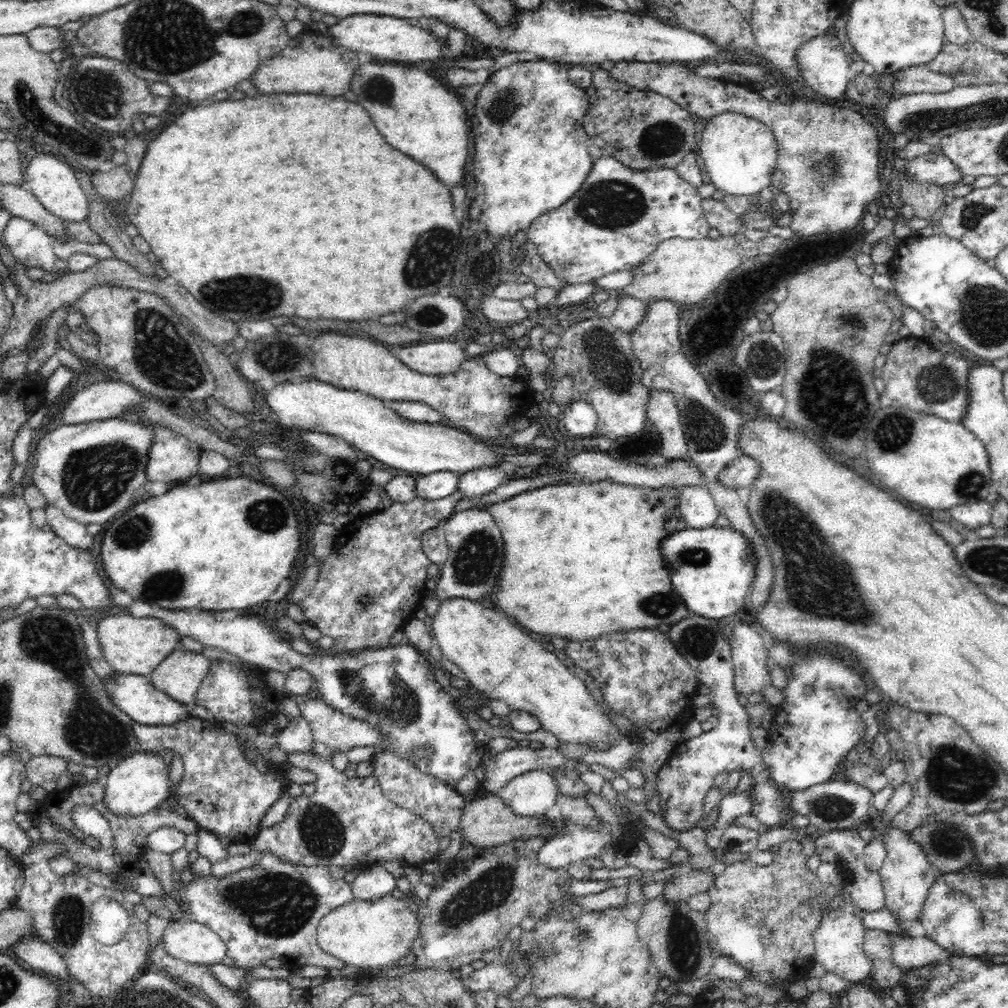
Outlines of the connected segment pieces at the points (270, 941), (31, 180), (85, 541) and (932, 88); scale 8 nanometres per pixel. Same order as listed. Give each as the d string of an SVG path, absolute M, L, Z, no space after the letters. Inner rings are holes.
M255 850L260 853L260 860L249 868L242 868L224 877L213 877L210 874L196 876L192 884L175 884L178 894L190 902L190 914L184 920L204 923L211 927L226 943L226 958L234 962L234 967L248 969L258 967L268 958L278 958L290 967L302 968L306 964L331 969L343 969L347 965L326 954L317 941L317 930L320 919L330 910L352 902L354 893L350 882L344 879L345 871L336 866L300 866L299 863L284 862L268 850ZM260 894L282 894L280 898L270 898L260 906Z
M37 154L24 165L25 187L33 192L40 205L62 221L85 222L89 214L89 198L80 186L79 179L71 165L54 155Z
M46 505L45 512L46 522L50 525L51 530L62 537L68 545L86 551L96 547L87 527L66 517L56 506Z
M923 65L911 66L895 74L891 88L904 94L940 94L950 92L955 87L955 81L950 74L932 72Z

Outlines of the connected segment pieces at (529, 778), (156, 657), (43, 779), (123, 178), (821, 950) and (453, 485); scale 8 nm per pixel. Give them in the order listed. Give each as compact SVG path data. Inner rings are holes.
M536 770L515 776L496 794L520 816L541 816L555 805L560 792L555 771Z
M128 613L104 614L100 620L97 618L96 634L105 660L120 675L149 677L168 654L181 648L179 643L182 635L160 618L134 618Z
M51 755L34 756L27 764L26 778L32 788L42 786L49 794L56 792L56 780L67 771L68 762Z
M126 165L108 167L91 175L92 186L105 200L120 199L131 194L134 179L130 177Z
M852 905L828 909L822 914L820 924L814 933L815 951L812 954L814 962L820 962L831 973L854 983L862 982L872 975L872 963L864 952L863 938L867 928L863 921L854 915Z
M442 470L415 476L416 497L430 501L442 500L458 492L460 474Z

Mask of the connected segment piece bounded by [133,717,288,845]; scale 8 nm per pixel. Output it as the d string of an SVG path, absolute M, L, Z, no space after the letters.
M192 717L170 726L135 723L133 730L139 749L152 751L152 754L172 750L182 757L184 777L172 792L170 801L178 800L200 830L236 843L250 845L254 842L262 829L260 824L264 813L286 790L288 780L284 774L274 771L271 764L267 764L268 774L258 772L252 760L248 759L247 748L219 723Z

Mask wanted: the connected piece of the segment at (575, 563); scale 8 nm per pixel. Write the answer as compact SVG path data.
M601 479L596 482L582 481L575 484L548 485L537 489L522 492L504 502L498 502L486 506L495 520L495 523L501 530L503 538L504 556L502 568L500 569L500 586L495 586L493 593L488 595L494 608L498 608L507 616L511 616L514 622L523 627L530 634L539 639L549 639L553 636L560 636L566 640L575 640L576 642L586 642L598 638L600 634L608 634L612 631L636 630L636 628L656 628L660 624L675 625L679 620L686 618L691 611L687 609L684 601L676 594L671 585L670 570L667 569L667 563L664 562L662 553L663 538L670 537L672 533L688 528L683 520L679 501L681 488L672 486L648 487L632 486L618 482L608 482L608 479Z

